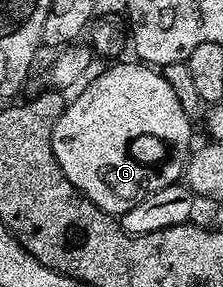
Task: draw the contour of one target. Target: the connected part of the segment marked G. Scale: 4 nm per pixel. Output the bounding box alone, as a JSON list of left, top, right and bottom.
[50,62,192,218]

